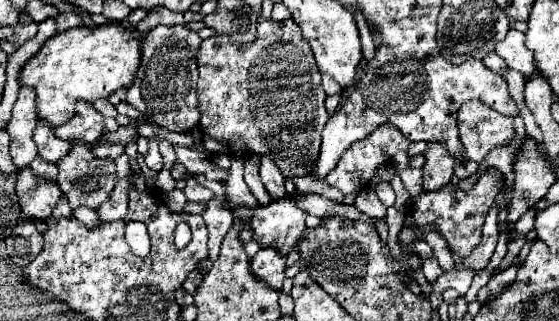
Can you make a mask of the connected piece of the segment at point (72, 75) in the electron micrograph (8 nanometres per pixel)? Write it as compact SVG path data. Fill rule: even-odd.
M105 24L95 28L77 26L55 34L43 44L43 48L25 64L25 68L21 68L21 84L35 90L39 120L43 120L51 128L57 128L75 114L77 100L83 98L85 102L93 104L99 98L107 98L109 94L131 86L139 66L139 58L141 58L141 40L137 40L133 30L127 30L119 24Z

